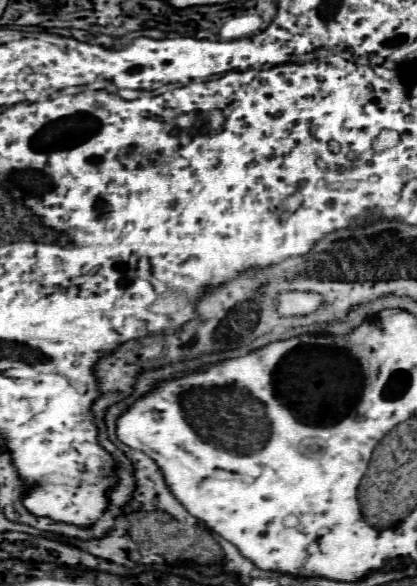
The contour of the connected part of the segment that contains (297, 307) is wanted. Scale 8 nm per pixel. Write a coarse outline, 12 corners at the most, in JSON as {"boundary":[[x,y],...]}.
{"boundary":[[316,292],[278,294],[280,316],[308,316],[326,302]]}

